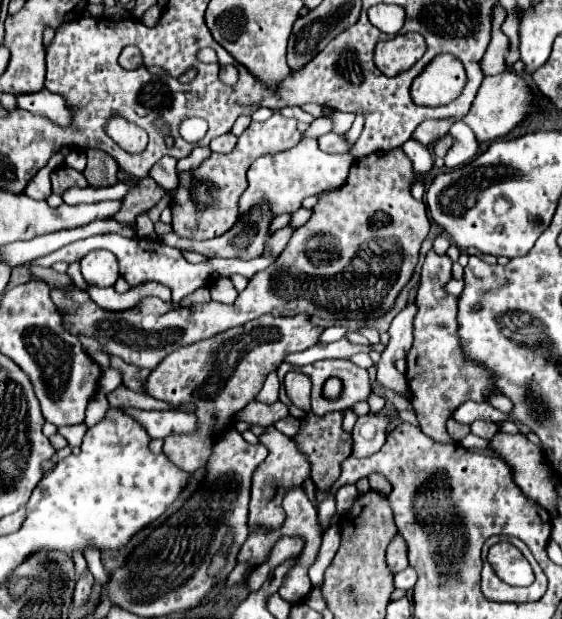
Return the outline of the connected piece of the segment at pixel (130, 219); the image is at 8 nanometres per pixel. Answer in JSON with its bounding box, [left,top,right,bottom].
[113,169,165,227]

